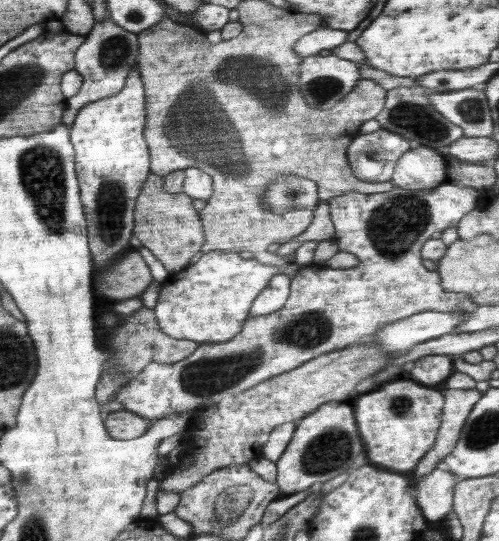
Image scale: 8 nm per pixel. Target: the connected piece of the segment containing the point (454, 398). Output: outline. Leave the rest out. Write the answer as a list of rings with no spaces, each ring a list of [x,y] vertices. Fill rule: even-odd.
[[[447,389],[442,393],[444,394],[443,419],[437,429],[433,446],[421,457],[414,468],[413,480],[415,481],[435,469],[437,464],[453,451],[469,413],[483,396],[483,393],[477,389]]]

